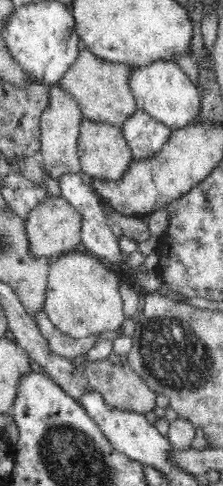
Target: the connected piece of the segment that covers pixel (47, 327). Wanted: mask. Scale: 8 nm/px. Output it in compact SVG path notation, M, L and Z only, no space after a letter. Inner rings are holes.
M42 309L34 319L37 323L38 329L42 334L42 337L47 339L50 349L62 356L72 360L79 355L86 354L87 351L93 347L97 337L83 337L83 338L73 338L66 334L63 334L55 325L49 320L48 315Z

